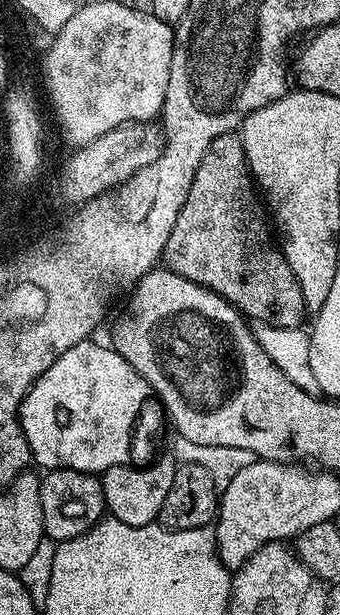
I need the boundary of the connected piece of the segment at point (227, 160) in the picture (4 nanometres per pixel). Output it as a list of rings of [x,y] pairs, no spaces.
[[[235,132],[222,134],[217,136],[217,140],[213,140],[213,144],[209,144],[193,176],[193,184],[177,216],[177,224],[173,224],[173,232],[163,249],[162,261],[166,269],[172,270],[177,276],[185,276],[185,280],[193,280],[193,284],[204,286],[206,290],[222,296],[248,320],[256,318],[256,323],[277,328],[302,327],[303,318],[308,317],[305,296],[282,249],[277,245],[276,239],[275,242],[271,239],[270,229],[272,230],[268,211],[261,201],[255,180],[251,177],[251,169],[247,167],[242,137]]]

